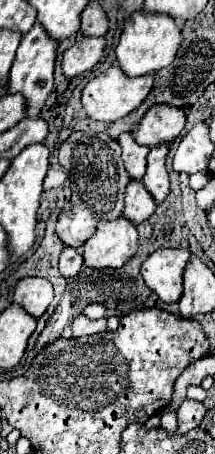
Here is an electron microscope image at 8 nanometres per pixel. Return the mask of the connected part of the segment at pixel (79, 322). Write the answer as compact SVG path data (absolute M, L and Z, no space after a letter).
M79 314L71 322L73 336L91 336L91 334L97 334L97 332L103 332L103 330L105 330L105 318L91 320L85 314Z

